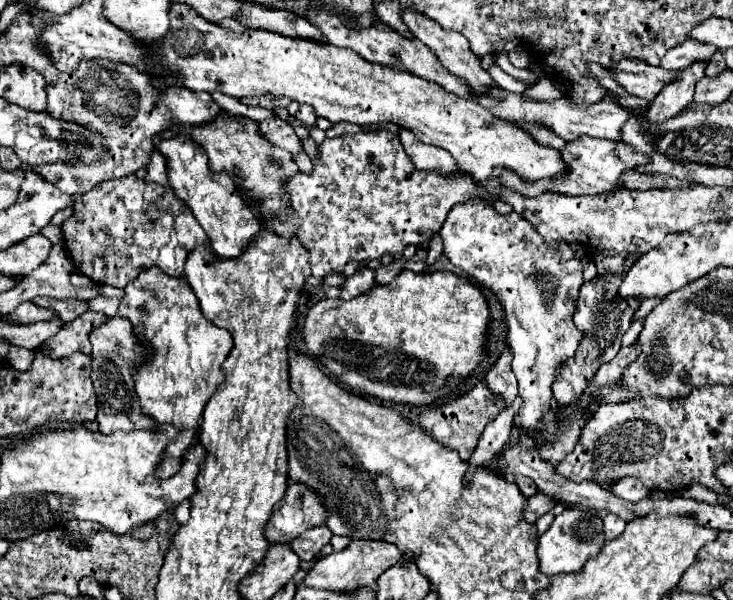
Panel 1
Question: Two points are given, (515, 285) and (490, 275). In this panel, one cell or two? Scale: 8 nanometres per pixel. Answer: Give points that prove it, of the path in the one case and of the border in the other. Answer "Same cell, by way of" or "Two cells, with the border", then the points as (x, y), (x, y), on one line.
Same cell, by way of (502, 282)

